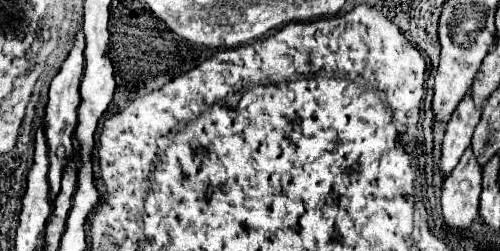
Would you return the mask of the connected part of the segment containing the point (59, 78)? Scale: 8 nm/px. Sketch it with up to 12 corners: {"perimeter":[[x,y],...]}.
{"perimeter":[[83,33],[49,87],[45,113],[51,199],[73,157]]}

